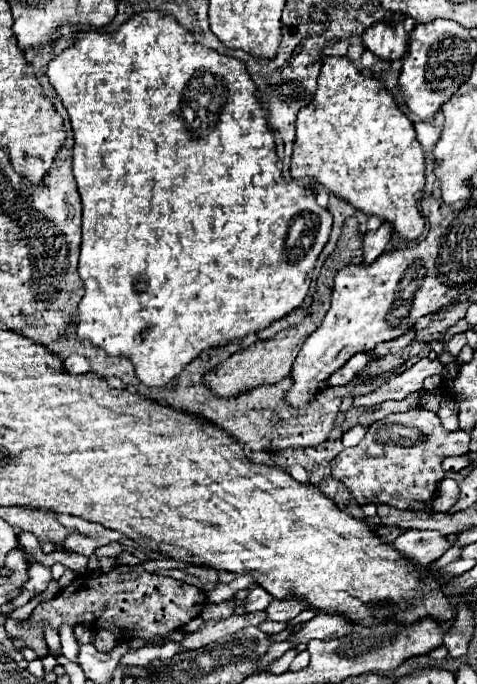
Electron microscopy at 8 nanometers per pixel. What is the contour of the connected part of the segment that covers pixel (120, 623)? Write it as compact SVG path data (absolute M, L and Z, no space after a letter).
M116 566L116 570L100 576L84 576L76 578L64 592L60 592L58 598L42 602L34 612L32 618L26 622L18 622L8 618L6 620L6 632L20 638L22 644L28 644L40 658L48 654L42 628L46 624L58 628L62 622L78 624L78 618L86 612L92 612L96 616L96 628L104 628L116 634L118 640L124 638L144 638L152 640L154 636L166 636L168 632L182 628L192 618L202 614L202 608L206 606L206 594L198 590L196 586L190 586L186 582L156 576L146 572L142 566L136 566L134 570L118 570L122 566Z

